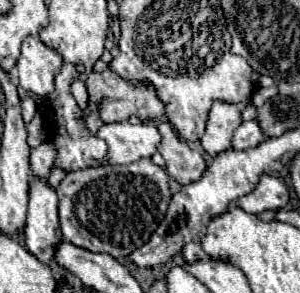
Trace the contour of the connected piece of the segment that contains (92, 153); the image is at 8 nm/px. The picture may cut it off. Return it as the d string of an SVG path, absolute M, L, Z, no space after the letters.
M73 63L61 65L59 73L55 75L55 89L45 101L45 123L47 123L47 139L53 143L57 155L53 161L53 167L59 167L63 171L79 171L85 167L97 167L107 157L107 143L99 139L95 133L91 133L85 127L83 109L77 105L75 97L71 95L71 83L79 77L77 67Z

